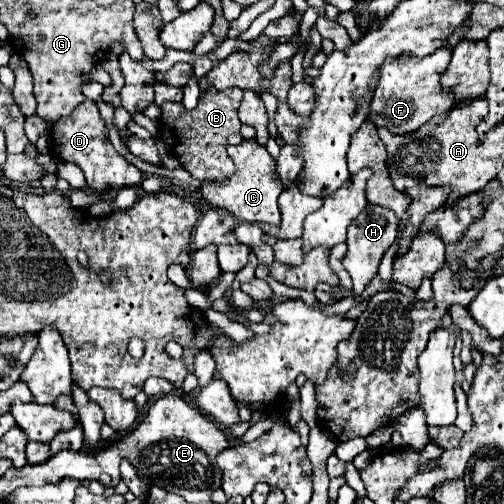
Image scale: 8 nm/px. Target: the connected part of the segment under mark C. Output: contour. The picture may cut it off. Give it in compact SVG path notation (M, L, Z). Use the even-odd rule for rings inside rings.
M244 140L242 144L228 146L228 156L232 158L236 172L226 178L226 182L202 182L202 198L216 210L224 210L242 222L268 222L272 226L280 224L278 196L282 192L280 178L276 176L276 162L270 158L266 148L258 146L254 140Z

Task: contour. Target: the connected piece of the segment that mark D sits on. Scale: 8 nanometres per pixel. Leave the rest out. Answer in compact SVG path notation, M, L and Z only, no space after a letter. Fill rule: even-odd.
M84 100L70 116L52 124L52 152L64 162L74 162L76 166L80 166L86 176L88 188L98 194L106 190L120 190L126 186L138 186L142 180L142 172L112 148L104 132L106 126L98 114L98 106L92 100Z

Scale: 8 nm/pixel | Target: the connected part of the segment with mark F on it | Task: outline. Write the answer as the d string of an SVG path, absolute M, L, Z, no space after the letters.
M446 48L436 50L434 54L418 60L418 58L402 58L402 60L386 60L386 64L380 66L380 76L378 76L378 86L374 90L374 98L372 98L372 112L368 114L368 120L374 122L378 128L384 126L394 134L410 134L416 132L420 126L424 126L426 122L430 122L434 116L444 116L452 110L454 102L450 100L450 96L446 96L446 92L442 92L442 88L438 88L440 84L440 74L446 70L446 66L450 64L450 56L452 52L446 52Z

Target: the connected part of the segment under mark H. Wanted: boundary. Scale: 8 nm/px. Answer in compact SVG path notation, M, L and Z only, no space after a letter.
M368 204L360 212L360 216L352 220L352 224L348 226L348 252L342 260L344 268L354 280L354 288L350 292L352 296L360 296L364 288L370 284L370 280L376 276L384 252L396 242L396 234L398 234L398 218L386 208L374 208L374 204Z

